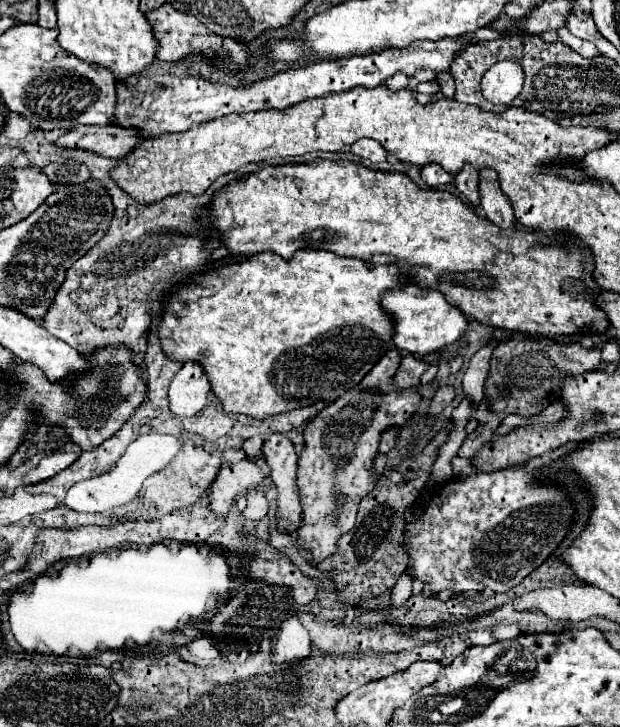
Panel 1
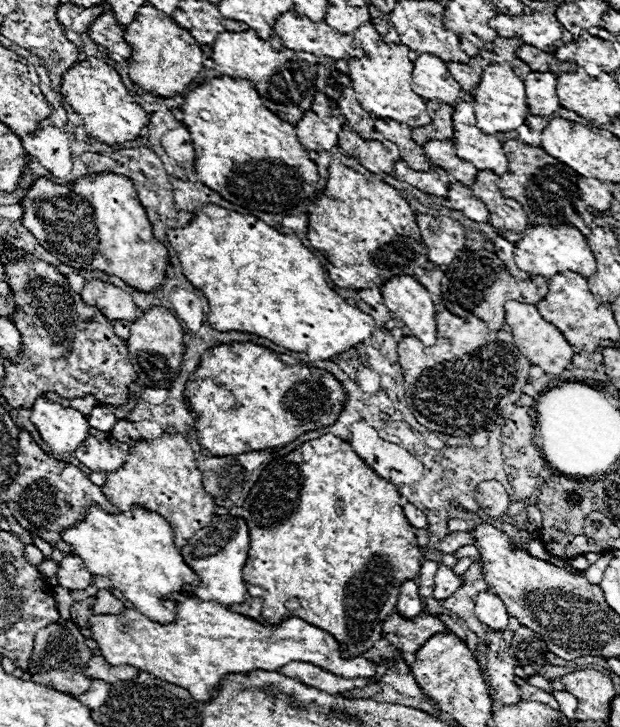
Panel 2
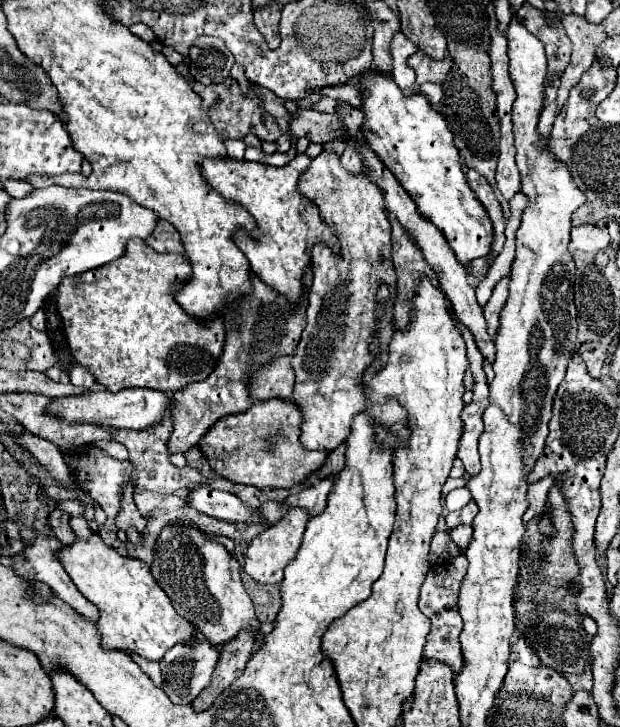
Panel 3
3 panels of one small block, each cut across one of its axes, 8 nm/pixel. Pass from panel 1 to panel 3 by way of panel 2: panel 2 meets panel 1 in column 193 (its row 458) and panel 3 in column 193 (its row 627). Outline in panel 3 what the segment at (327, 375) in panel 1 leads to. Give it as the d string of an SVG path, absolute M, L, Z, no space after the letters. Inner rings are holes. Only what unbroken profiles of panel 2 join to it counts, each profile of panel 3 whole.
M132 238L132 242L128 242L126 246L124 256L116 262L88 270L84 274L76 274L72 278L66 276L58 286L56 302L68 346L76 362L86 366L96 382L110 392L120 392L124 388L178 392L192 382L206 380L222 356L226 324L222 312L202 322L186 314L184 308L174 300L176 290L180 290L190 276L192 266L188 258L180 254L160 254L140 238Z

